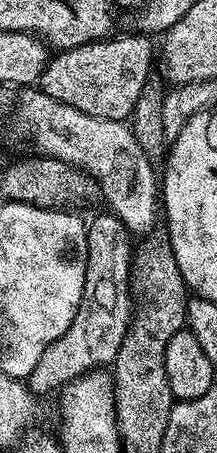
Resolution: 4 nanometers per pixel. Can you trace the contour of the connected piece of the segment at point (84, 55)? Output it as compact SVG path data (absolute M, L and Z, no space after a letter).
M131 34L95 40L93 44L83 44L77 48L65 48L57 51L44 67L44 73L38 81L39 91L50 98L62 102L66 106L74 106L74 110L82 110L82 114L90 114L107 120L127 121L132 115L134 106L144 88L149 87L148 75L152 72L152 40L148 34Z

